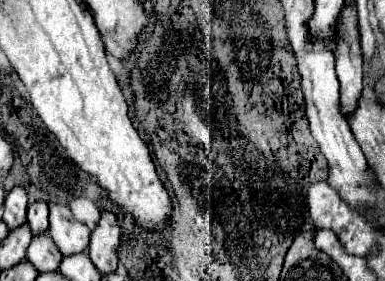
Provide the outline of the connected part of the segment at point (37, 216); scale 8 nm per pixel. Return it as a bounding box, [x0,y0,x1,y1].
[27,201,49,235]

